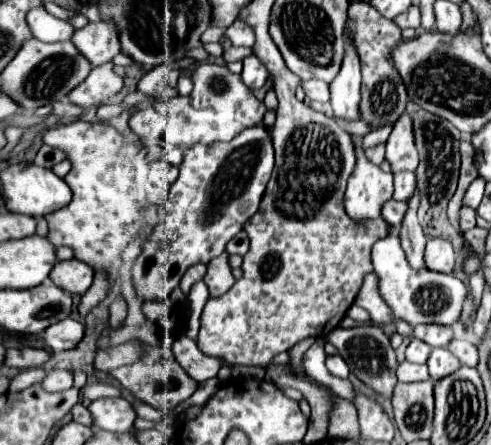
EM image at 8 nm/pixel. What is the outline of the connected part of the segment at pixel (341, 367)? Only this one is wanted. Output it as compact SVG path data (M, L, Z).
M330 355L326 357L326 369L336 375L336 377L348 377L348 365L340 355Z

